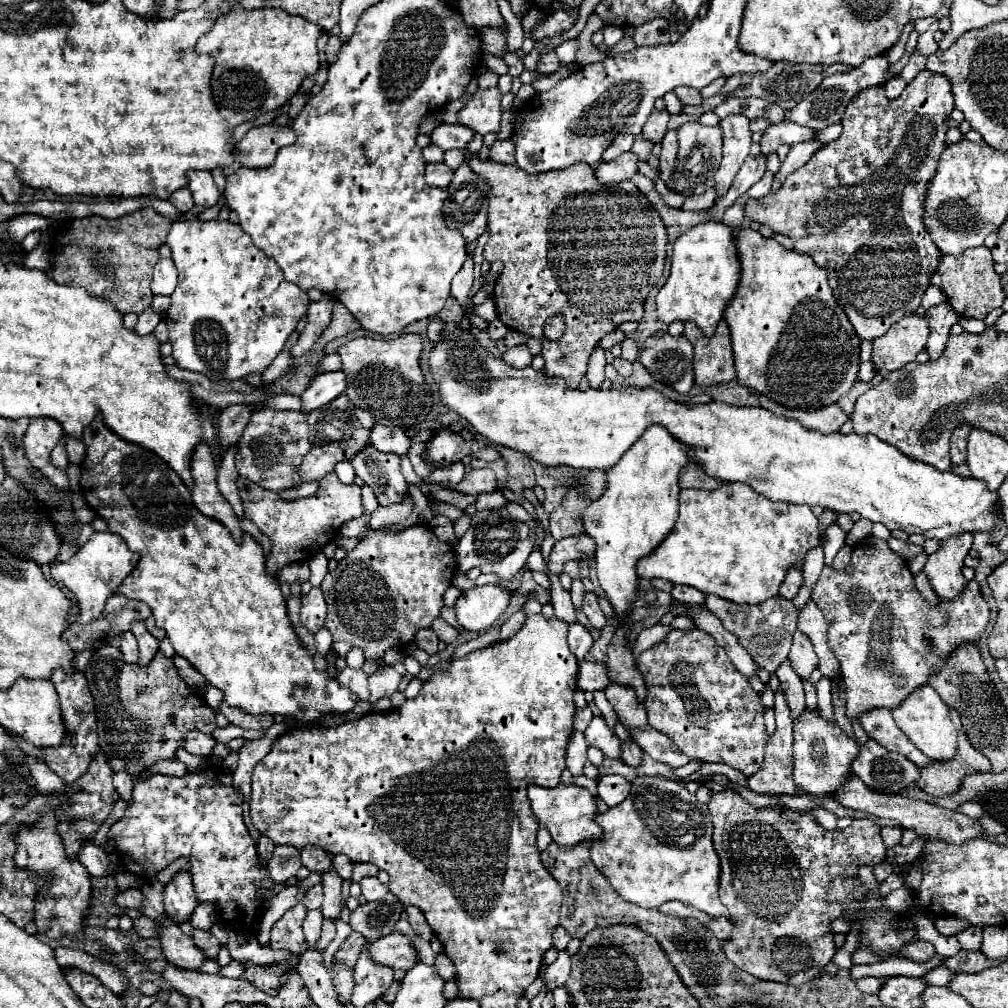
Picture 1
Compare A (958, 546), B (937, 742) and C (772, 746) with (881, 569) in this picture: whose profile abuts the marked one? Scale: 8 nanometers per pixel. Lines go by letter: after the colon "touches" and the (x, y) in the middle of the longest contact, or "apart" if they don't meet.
A: touches (956, 598)
B: touches (908, 694)
C: apart

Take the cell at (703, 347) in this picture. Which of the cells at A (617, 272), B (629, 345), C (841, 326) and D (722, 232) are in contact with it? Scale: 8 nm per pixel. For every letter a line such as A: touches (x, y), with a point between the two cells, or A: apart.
A: apart
B: apart
C: touches (731, 346)
D: touches (700, 327)

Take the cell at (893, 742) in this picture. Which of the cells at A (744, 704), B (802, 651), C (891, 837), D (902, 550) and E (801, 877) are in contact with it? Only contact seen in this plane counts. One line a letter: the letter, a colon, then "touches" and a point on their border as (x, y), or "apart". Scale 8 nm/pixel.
A: apart
B: apart
C: apart
D: apart
E: apart

